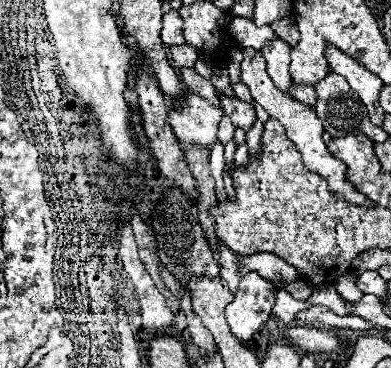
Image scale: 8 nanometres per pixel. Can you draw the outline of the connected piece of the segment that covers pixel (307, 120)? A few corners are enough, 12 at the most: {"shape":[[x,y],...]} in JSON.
{"shape":[[243,49],[241,83],[319,173],[329,191],[373,207],[323,143],[315,111],[281,93],[261,51]]}

